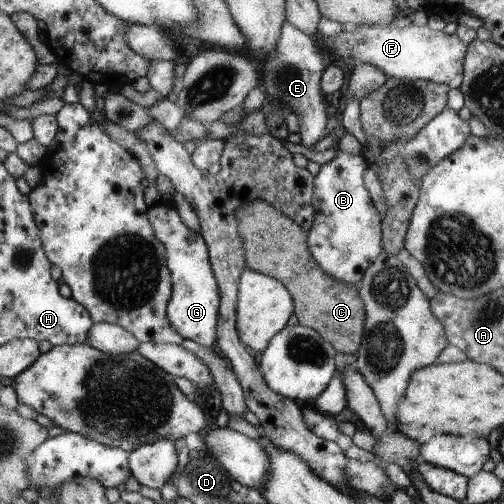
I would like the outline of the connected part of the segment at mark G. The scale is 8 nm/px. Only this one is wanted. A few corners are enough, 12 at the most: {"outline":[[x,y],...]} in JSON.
{"outline":[[174,206],[150,208],[170,252],[169,320],[216,346],[220,290],[201,233]]}

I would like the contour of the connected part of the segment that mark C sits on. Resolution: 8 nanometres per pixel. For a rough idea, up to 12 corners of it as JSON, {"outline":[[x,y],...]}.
{"outline":[[256,200],[236,212],[248,268],[280,280],[299,324],[357,354],[357,285],[318,264],[308,232]]}

